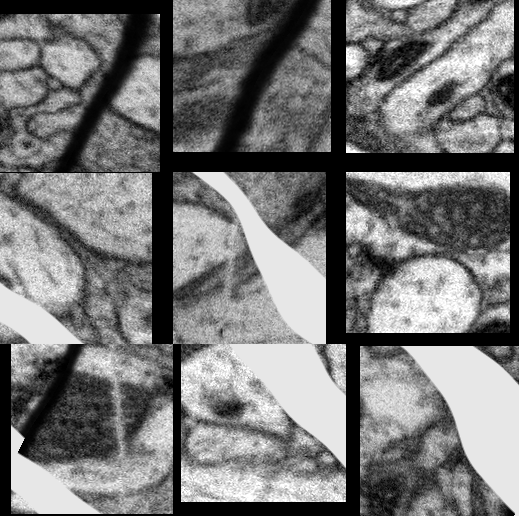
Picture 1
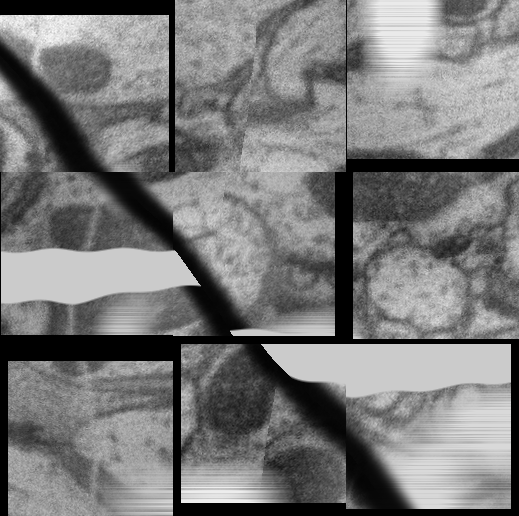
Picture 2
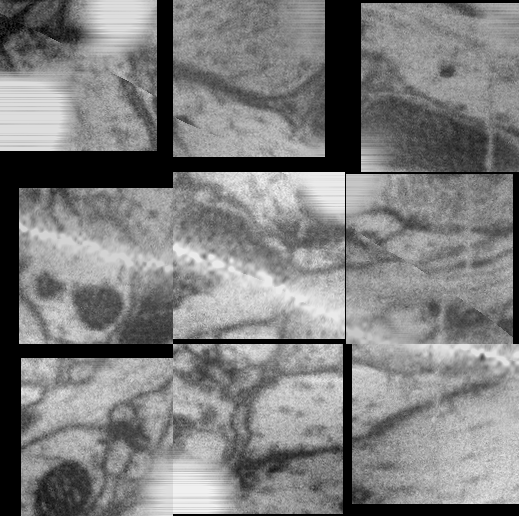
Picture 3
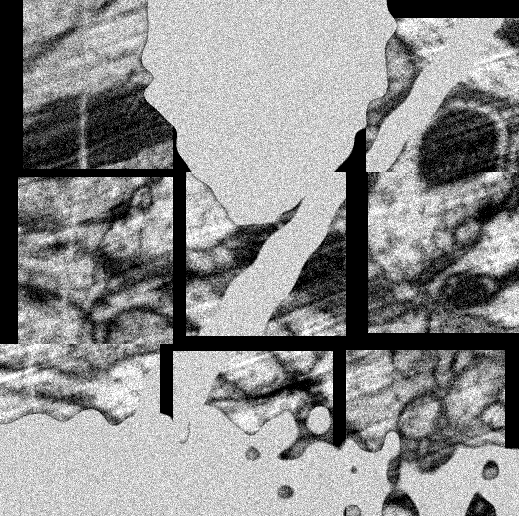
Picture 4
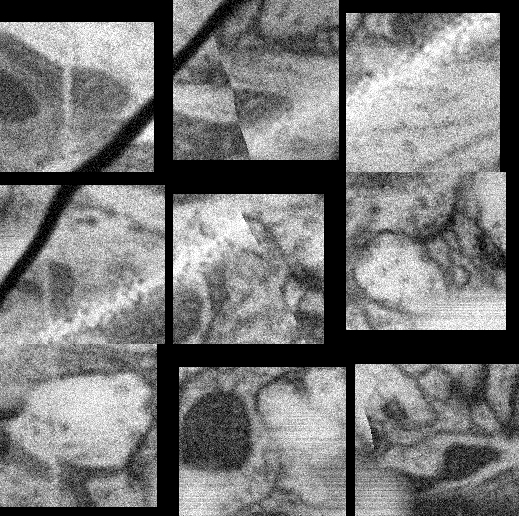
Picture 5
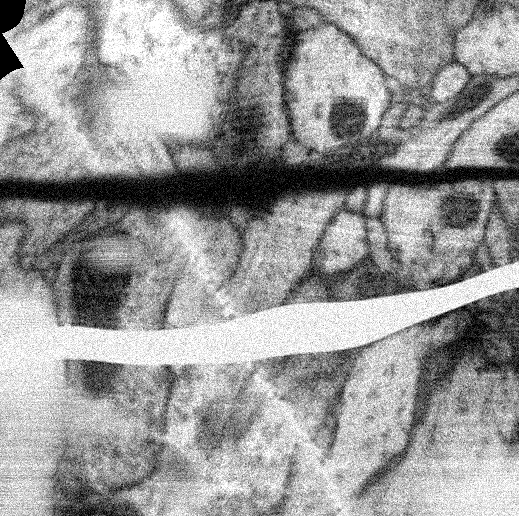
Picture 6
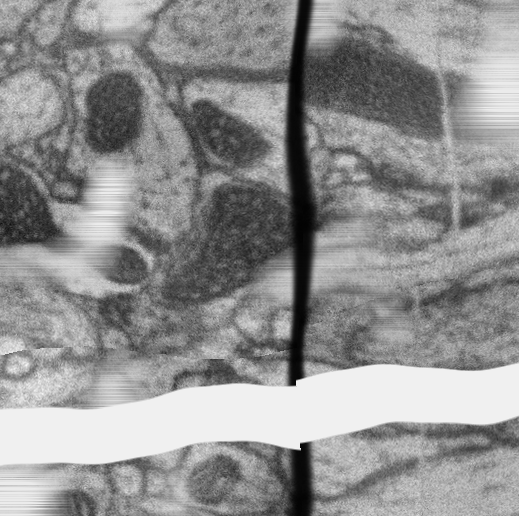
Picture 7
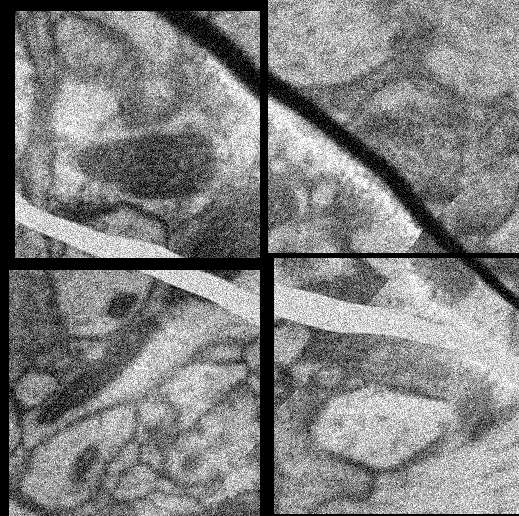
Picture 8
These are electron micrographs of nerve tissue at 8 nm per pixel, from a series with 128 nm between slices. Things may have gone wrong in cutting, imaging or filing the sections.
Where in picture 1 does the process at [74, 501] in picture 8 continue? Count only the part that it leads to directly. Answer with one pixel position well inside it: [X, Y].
[415, 105]

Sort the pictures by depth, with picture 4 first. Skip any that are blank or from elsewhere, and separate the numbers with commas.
4, 7, 3, 6, 8, 1, 2, 5

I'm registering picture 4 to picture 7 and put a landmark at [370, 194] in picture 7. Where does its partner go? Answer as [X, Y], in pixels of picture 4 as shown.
[130, 226]

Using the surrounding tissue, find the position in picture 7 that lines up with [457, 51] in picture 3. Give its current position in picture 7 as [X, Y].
[403, 0]

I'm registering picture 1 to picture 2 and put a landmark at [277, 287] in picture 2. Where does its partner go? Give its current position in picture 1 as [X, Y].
[384, 511]

